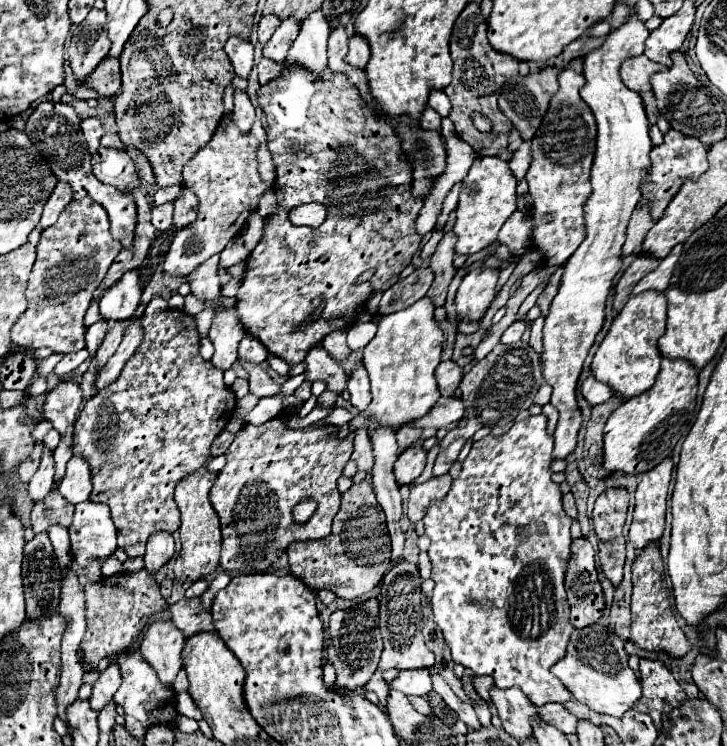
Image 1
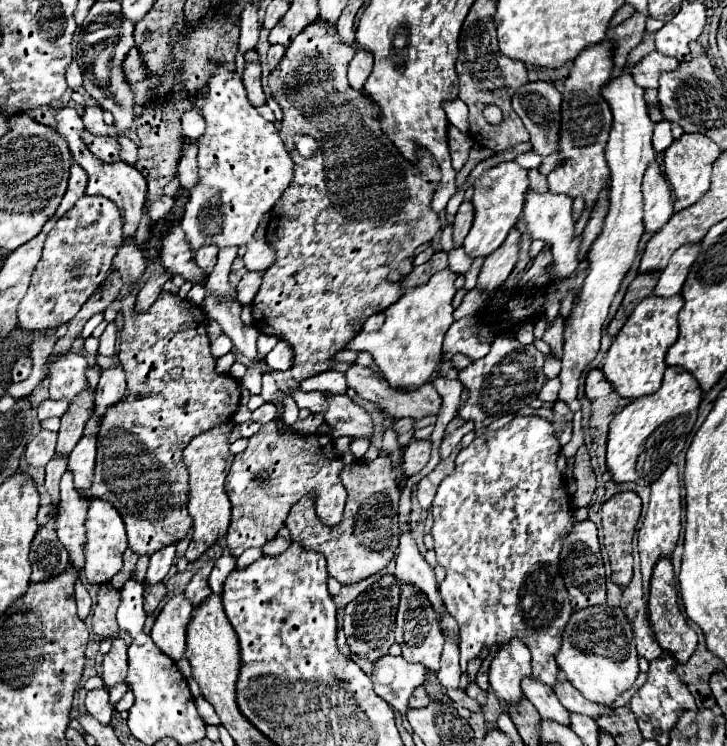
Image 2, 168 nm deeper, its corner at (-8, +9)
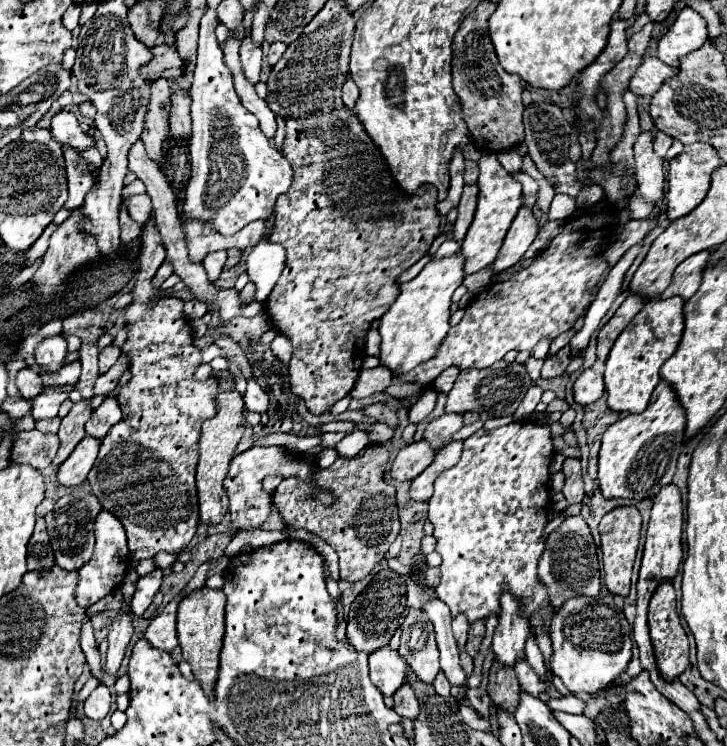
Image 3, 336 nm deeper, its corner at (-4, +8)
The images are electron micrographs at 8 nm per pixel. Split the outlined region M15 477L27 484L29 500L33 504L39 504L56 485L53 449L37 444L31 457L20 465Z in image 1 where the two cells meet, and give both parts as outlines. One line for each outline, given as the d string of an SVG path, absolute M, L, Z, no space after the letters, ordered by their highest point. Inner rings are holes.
M39 444L35 446L31 457L28 457L28 460L24 461L24 464L20 465L18 468L18 471L15 475L16 479L24 482L24 484L28 484L28 482L32 480L32 476L34 476L40 465L43 450L44 447L40 446Z
M44 446L38 470L27 484L29 500L33 504L39 504L47 495L53 491L55 486L55 462L53 449Z

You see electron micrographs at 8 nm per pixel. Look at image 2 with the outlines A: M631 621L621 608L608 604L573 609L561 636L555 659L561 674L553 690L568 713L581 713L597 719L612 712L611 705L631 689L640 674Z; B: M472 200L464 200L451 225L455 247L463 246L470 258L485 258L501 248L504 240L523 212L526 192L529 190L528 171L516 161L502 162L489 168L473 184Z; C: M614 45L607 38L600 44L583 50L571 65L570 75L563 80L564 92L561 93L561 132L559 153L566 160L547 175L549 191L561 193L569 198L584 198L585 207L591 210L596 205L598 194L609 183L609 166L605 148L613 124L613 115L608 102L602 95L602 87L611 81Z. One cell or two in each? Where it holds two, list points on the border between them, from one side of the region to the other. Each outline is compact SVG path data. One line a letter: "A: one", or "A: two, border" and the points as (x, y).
A: two, border (561, 675), (585, 697), (607, 706)
B: two, border (471, 201), (473, 219), (462, 242), (463, 245)
C: one

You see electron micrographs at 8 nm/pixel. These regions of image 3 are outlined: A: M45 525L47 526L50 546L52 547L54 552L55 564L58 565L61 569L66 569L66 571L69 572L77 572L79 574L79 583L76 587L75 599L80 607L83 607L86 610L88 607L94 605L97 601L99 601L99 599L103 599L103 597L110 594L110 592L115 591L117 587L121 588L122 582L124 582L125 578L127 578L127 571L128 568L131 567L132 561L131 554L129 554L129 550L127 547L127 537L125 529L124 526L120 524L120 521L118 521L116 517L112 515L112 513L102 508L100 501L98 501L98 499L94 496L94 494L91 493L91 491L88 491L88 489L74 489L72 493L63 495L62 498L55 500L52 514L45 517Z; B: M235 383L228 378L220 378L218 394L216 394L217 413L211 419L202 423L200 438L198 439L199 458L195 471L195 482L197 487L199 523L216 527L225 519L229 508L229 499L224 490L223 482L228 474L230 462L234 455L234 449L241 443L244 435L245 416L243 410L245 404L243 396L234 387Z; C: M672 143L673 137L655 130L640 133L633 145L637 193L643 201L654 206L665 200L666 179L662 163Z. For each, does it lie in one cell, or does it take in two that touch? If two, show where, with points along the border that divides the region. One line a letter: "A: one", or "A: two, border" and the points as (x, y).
A: two, border (102, 508), (94, 520), (92, 530), (94, 537), (93, 551), (91, 556), (77, 571)
B: one
C: two, border (655, 132), (651, 140), (652, 149), (662, 158)

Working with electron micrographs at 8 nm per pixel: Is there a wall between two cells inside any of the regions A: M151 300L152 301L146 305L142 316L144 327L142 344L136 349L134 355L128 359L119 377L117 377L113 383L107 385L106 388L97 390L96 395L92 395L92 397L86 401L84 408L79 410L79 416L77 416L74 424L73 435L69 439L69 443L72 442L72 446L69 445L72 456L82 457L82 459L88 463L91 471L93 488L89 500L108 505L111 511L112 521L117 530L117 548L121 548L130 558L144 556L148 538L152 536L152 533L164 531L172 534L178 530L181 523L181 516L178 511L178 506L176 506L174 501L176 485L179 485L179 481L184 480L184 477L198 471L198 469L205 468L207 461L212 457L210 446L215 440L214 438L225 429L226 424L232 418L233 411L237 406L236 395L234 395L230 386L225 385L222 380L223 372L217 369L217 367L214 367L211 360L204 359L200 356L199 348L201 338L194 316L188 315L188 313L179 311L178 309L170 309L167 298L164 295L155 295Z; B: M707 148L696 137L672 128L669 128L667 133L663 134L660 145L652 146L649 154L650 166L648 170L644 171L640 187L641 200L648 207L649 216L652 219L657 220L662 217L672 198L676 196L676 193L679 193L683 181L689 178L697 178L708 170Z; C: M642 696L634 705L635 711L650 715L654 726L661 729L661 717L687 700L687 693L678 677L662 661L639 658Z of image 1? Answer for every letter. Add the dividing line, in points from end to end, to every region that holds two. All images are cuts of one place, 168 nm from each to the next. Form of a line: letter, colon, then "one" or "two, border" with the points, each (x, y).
A: one
B: one
C: one

